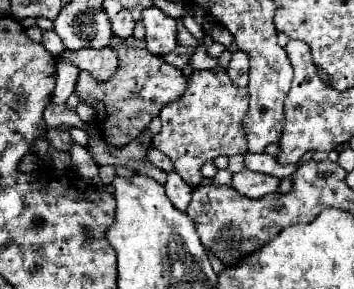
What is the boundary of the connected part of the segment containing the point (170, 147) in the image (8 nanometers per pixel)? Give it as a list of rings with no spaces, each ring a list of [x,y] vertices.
[[[195,70],[187,78],[187,90],[181,98],[165,104],[159,118],[163,128],[153,136],[153,146],[173,160],[175,172],[189,184],[199,186],[201,166],[221,154],[235,156],[247,150],[243,118],[249,110],[249,92],[231,84],[225,70]]]

